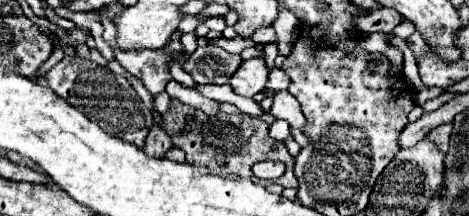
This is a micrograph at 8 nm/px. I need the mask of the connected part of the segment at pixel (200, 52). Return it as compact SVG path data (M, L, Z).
M198 46L182 68L196 84L228 84L240 62L238 54L230 54L218 46Z

